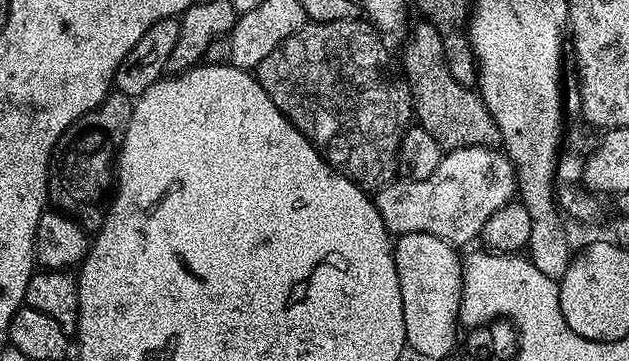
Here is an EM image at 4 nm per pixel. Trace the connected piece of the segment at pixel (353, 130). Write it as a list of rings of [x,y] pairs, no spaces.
[[[361,18],[328,21],[327,23],[310,21],[299,31],[292,33],[292,37],[288,37],[279,47],[272,49],[272,53],[268,53],[268,57],[264,57],[264,61],[260,61],[260,65],[256,69],[257,81],[264,89],[264,93],[268,93],[268,97],[272,97],[272,105],[276,105],[276,109],[280,109],[280,113],[284,113],[284,117],[288,122],[321,151],[322,158],[330,166],[337,169],[344,177],[351,179],[357,187],[361,187],[370,193],[377,193],[386,184],[395,182],[397,175],[394,174],[399,174],[400,171],[398,162],[400,141],[412,119],[410,87],[406,84],[406,76],[399,60],[395,56],[394,59],[390,56],[389,49],[382,42],[384,42],[383,36],[369,22],[363,21]]]

